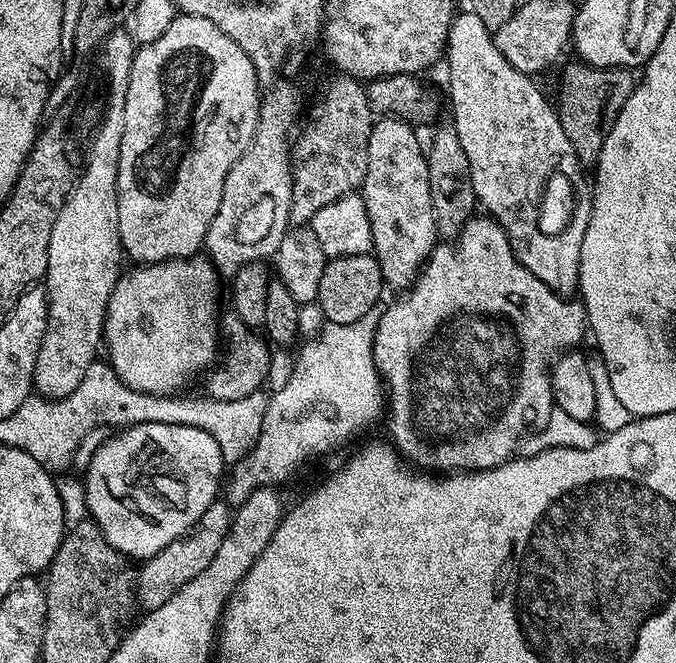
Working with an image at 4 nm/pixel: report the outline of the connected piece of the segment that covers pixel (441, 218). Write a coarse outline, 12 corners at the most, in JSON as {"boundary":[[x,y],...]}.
{"boundary":[[451,121],[426,158],[435,228],[454,240],[478,205]]}

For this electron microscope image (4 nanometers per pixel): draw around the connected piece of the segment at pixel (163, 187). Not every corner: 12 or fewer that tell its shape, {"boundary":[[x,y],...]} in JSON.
{"boundary":[[210,18],[135,49],[118,234],[195,256],[260,117]]}

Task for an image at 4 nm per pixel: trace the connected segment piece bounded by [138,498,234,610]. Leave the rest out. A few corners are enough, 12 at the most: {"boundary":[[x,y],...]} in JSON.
{"boundary":[[223,499],[138,568],[151,610],[198,578],[222,546],[233,509]]}

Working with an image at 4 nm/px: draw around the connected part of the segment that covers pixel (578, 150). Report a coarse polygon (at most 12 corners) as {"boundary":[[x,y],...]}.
{"boundary":[[564,68],[558,111],[581,165],[595,165],[626,98],[627,68]]}

